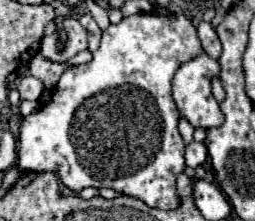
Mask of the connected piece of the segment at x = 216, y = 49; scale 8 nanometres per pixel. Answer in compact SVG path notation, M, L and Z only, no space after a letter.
M208 22L198 24L198 40L208 56L218 58L218 54L222 52L222 44L218 42L218 36L214 34L214 28Z

